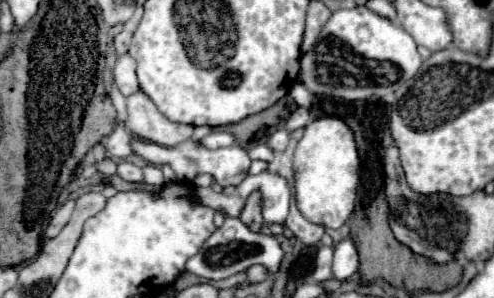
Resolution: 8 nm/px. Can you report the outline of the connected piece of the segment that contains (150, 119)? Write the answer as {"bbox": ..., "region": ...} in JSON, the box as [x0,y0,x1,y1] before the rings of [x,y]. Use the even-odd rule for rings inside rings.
{"bbox":[127,91,193,147],"region":[[[143,91],[127,97],[127,127],[137,137],[163,147],[175,147],[193,133],[191,125],[169,121]]]}

